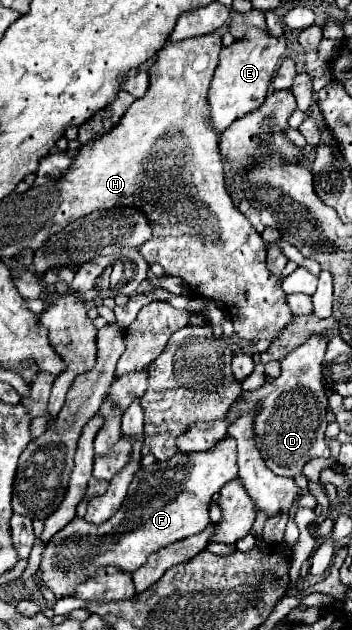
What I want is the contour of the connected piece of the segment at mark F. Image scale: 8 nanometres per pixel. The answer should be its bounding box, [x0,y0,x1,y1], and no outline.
[39,435,237,599]

